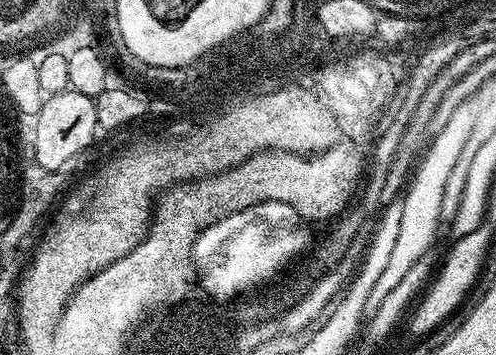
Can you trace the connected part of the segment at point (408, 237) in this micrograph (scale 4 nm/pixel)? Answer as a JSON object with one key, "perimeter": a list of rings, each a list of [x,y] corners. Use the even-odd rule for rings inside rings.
{"perimeter":[[[473,97],[457,105],[451,115],[446,127],[441,132],[432,137],[422,160],[418,163],[412,175],[409,190],[404,193],[404,213],[402,215],[401,229],[399,237],[391,253],[391,257],[386,265],[380,279],[376,281],[365,304],[365,316],[369,318],[378,317],[378,310],[383,299],[387,297],[399,283],[405,278],[405,273],[415,264],[416,260],[423,253],[432,249],[437,228],[440,229],[441,200],[447,179],[455,164],[462,154],[463,148],[468,144],[471,136],[473,120],[475,120],[475,110],[473,110]]]}

